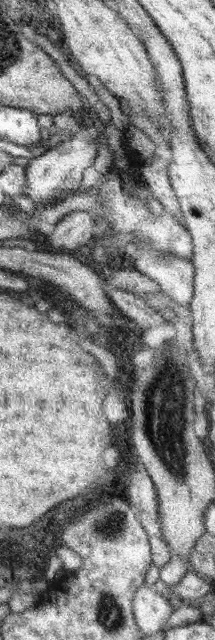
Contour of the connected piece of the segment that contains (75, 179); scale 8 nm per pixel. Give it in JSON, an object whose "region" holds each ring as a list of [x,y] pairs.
{"region":[[[80,126],[80,130],[65,142],[49,148],[41,156],[30,159],[25,165],[24,195],[27,195],[36,207],[58,203],[69,195],[73,195],[81,187],[83,171],[93,165],[97,156],[96,144],[89,127]]]}

